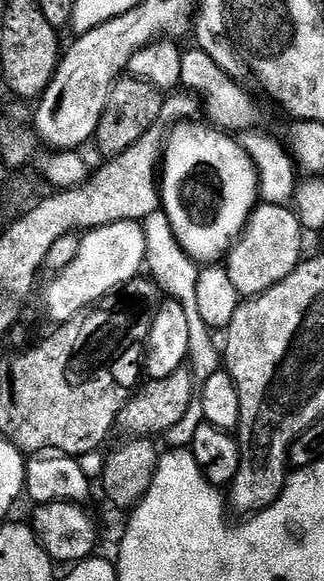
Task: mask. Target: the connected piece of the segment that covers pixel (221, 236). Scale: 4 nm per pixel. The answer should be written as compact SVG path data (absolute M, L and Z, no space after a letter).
M177 129L164 138L159 164L159 205L170 220L180 252L182 249L193 261L220 262L255 208L258 172L248 154L234 142L232 145L224 141L229 139L220 132L210 132Z

